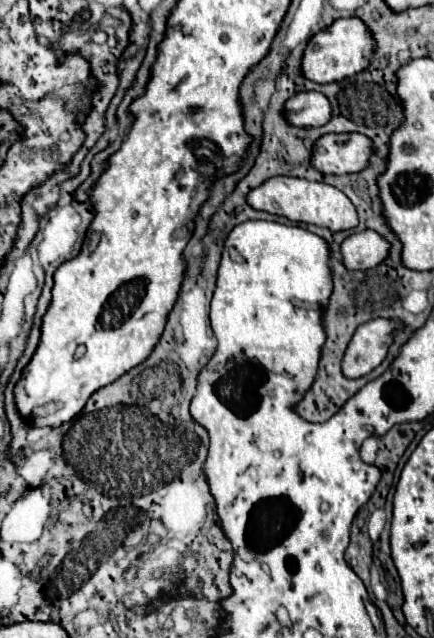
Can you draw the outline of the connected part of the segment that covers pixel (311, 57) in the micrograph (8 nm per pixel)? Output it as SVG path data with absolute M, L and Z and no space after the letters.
M353 16L353 18L345 18L345 20L335 20L329 28L315 34L311 38L309 46L305 48L303 74L309 80L319 82L319 84L341 82L345 78L351 78L355 74L367 70L373 52L375 52L373 32L369 30L369 26L361 18Z

